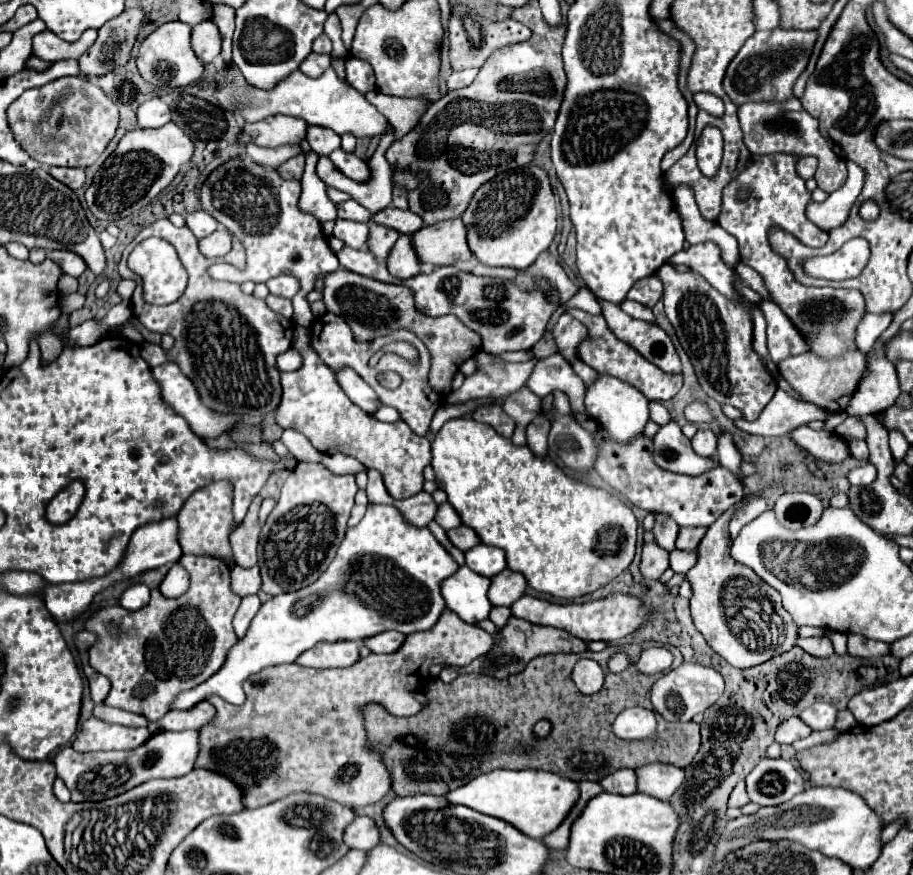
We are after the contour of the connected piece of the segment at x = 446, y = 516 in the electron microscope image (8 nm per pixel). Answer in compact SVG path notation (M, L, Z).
M445 502L445 504L439 504L437 514L435 514L435 522L437 522L439 526L443 526L445 530L461 526L461 518L457 516L457 512L455 512L447 502Z

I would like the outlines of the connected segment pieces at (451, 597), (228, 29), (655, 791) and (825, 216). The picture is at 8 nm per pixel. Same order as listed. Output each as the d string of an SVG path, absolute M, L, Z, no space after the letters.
M461 566L455 574L441 582L441 594L447 602L447 608L461 616L465 622L475 624L489 616L491 602L487 600L489 578Z
M215 4L211 20L219 28L219 34L223 40L221 56L225 60L225 64L231 64L231 36L233 36L233 28L235 28L235 8L231 8L227 4Z
M661 762L641 766L641 770L635 770L635 774L637 774L637 790L659 800L669 800L683 782L681 768Z
M847 162L847 170L849 178L839 190L829 194L825 202L809 202L807 206L807 218L823 230L837 228L847 220L849 208L863 187L863 170L855 162Z

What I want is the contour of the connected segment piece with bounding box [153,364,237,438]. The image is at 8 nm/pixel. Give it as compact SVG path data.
M163 364L153 368L153 378L159 382L161 398L175 410L175 414L183 416L195 434L201 438L215 438L223 430L231 428L237 418L233 416L217 416L209 408L205 408L197 396L195 386L177 364Z

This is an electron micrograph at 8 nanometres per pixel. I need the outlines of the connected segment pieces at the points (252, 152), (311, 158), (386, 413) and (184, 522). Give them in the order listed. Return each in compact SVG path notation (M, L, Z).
M253 144L247 146L247 156L253 158L253 162L257 162L261 166L271 166L271 168L277 168L279 164L283 164L285 160L289 160L289 158L293 158L297 154L301 154L299 146L295 146L295 148L283 146L283 148L277 148L277 150L259 148L259 146L253 146Z
M307 152L305 174L301 178L301 198L299 198L297 206L301 212L311 212L319 222L335 220L337 218L335 204L327 198L325 182L321 182L321 178L317 178L317 174L315 174L317 160L319 160L319 156L315 152Z
M385 405L380 406L379 409L372 416L376 420L382 422L393 423L397 420L400 420L399 413L394 408Z
M213 482L201 490L197 490L181 508L179 522L179 542L183 554L207 554L217 556L223 562L231 564L231 546L229 534L233 530L233 512L231 512L233 488L229 482Z

